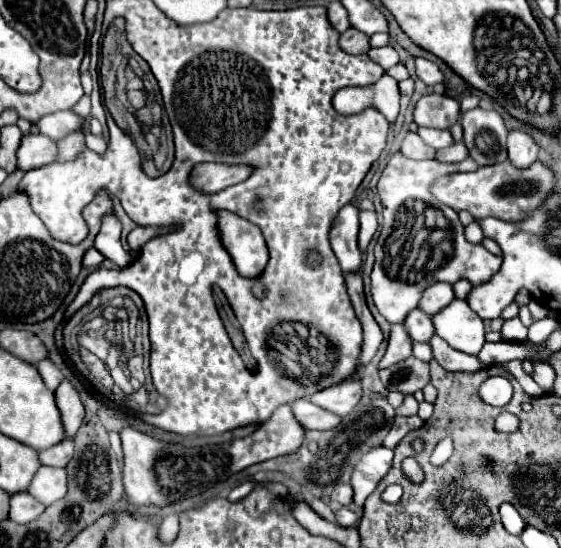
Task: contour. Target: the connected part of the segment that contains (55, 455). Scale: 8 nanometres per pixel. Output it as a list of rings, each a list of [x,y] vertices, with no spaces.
[[[63,440],[63,442],[59,442],[59,444],[39,452],[41,464],[45,464],[45,466],[57,466],[57,468],[67,466],[71,456],[73,456],[73,440]]]

